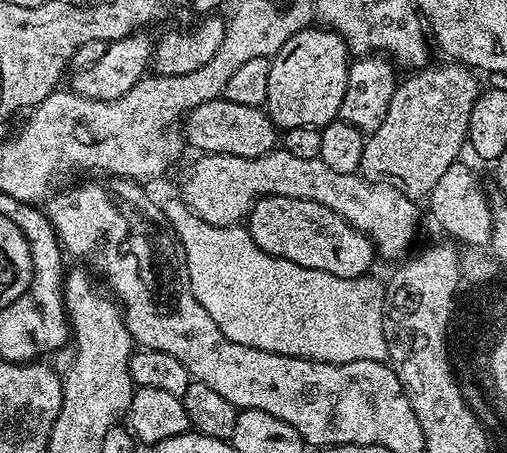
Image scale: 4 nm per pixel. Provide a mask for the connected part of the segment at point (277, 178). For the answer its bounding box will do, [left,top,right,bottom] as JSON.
[178,148,420,260]

